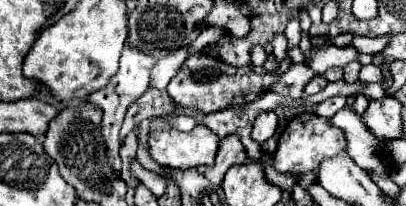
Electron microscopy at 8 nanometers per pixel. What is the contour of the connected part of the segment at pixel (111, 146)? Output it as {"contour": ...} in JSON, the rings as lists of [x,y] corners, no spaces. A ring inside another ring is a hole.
{"contour":[[[126,44],[124,46],[124,52],[122,52],[122,58],[120,58],[120,70],[118,74],[112,78],[112,82],[108,82],[106,88],[102,90],[96,90],[88,96],[88,100],[92,104],[98,104],[104,112],[102,116],[102,136],[104,136],[104,142],[106,142],[106,148],[108,148],[108,162],[110,166],[120,172],[120,166],[122,166],[122,160],[118,156],[120,152],[120,126],[122,126],[122,120],[126,116],[126,110],[130,108],[132,102],[136,102],[148,88],[150,88],[150,70],[154,68],[156,60],[150,56],[150,54],[144,54],[142,50],[136,50],[136,46],[130,46]]]}

